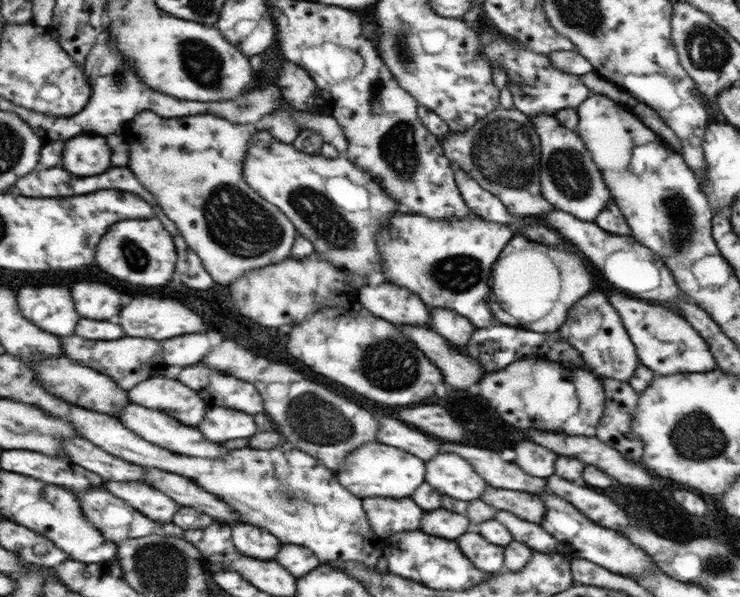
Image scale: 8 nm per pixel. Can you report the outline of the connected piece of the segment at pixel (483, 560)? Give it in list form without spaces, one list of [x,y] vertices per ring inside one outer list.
[[[471,529],[468,534],[458,536],[456,542],[460,548],[464,548],[464,553],[472,564],[475,564],[481,571],[498,574],[505,570],[506,548],[492,544],[481,533]]]

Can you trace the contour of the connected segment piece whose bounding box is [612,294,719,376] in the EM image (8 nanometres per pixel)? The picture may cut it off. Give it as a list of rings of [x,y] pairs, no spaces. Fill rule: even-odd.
[[[612,294],[612,306],[616,308],[622,324],[628,331],[630,340],[636,347],[638,359],[642,365],[650,368],[658,375],[705,373],[719,368],[710,354],[710,343],[698,334],[695,327],[676,312],[670,312],[662,306],[646,304],[642,300],[626,298],[622,294]]]

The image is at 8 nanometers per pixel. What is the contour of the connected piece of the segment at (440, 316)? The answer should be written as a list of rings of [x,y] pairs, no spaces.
[[[434,307],[430,322],[434,322],[436,331],[456,348],[465,351],[468,342],[476,329],[467,317],[449,308]]]

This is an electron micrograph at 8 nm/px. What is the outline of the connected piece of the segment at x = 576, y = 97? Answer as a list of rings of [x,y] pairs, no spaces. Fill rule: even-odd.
[[[480,30],[479,38],[493,70],[498,66],[504,68],[504,72],[508,74],[506,87],[512,92],[515,108],[529,118],[540,114],[554,116],[564,108],[576,109],[592,95],[582,76],[557,69],[547,54],[536,53],[498,31]]]

